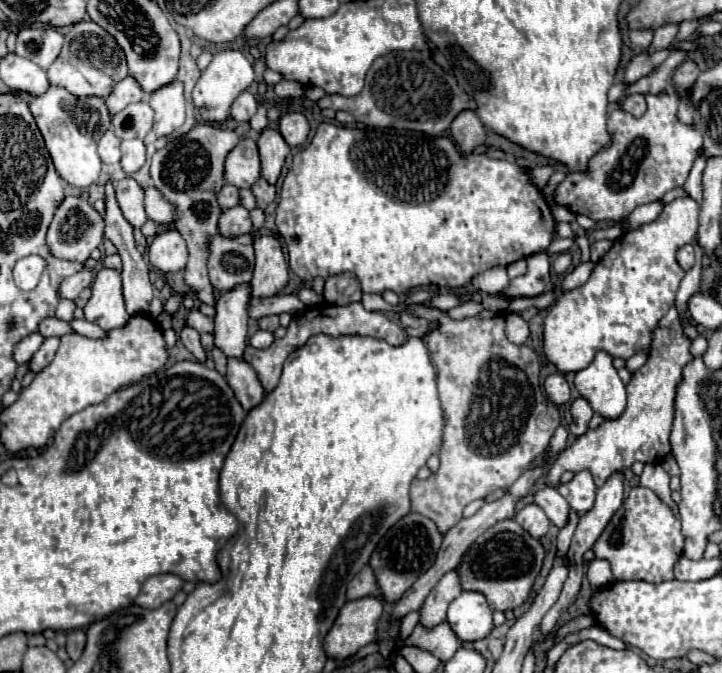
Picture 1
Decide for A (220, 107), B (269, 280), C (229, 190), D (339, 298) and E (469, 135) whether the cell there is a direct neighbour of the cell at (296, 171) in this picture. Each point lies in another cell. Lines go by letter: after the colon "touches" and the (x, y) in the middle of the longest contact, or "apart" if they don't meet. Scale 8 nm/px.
A: apart
B: touches (284, 251)
C: apart
D: touches (350, 272)
E: touches (459, 148)

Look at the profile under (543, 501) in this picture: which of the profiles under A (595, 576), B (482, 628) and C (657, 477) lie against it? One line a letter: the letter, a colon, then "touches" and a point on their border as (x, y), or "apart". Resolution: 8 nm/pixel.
A: apart
B: apart
C: apart

